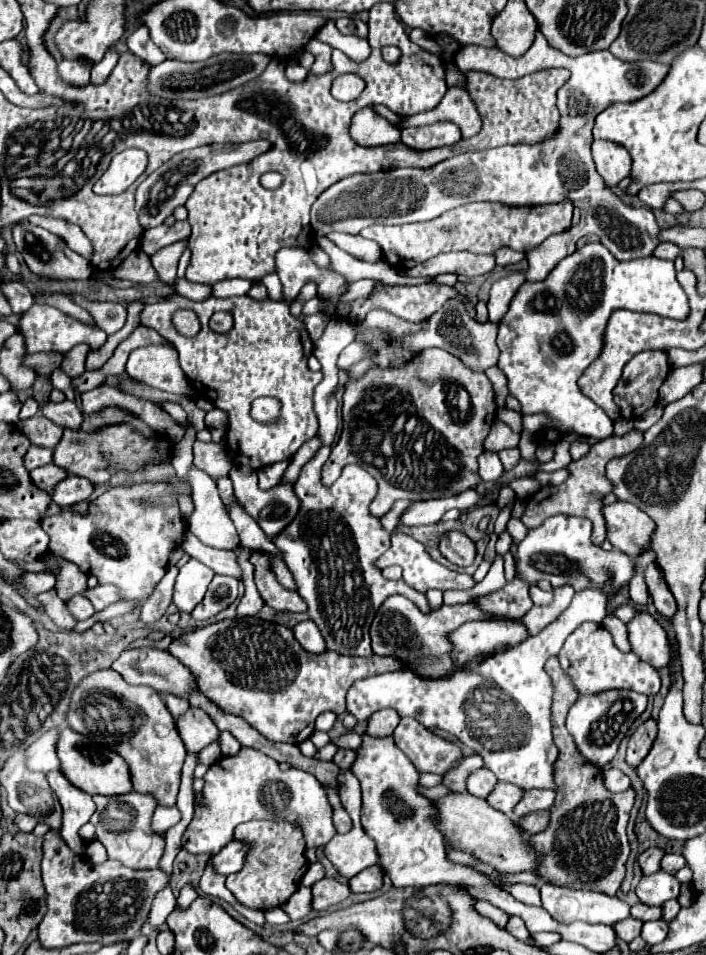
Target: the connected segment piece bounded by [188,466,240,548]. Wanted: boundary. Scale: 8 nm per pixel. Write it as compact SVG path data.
M196 466L190 470L192 480L192 498L196 510L188 518L190 532L204 544L216 546L216 548L236 548L240 544L238 532L226 514L226 508L220 500L218 488L212 482L212 478L206 478L204 472L200 472Z

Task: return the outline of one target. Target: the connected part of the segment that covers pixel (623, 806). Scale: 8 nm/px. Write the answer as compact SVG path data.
M550 658L546 662L546 672L554 684L554 704L552 704L552 724L554 724L554 740L560 748L560 756L556 762L556 802L550 808L552 820L550 826L534 834L530 838L532 846L542 852L542 864L538 874L548 878L550 884L562 884L562 878L568 878L572 888L576 890L594 890L602 894L614 896L620 888L626 874L626 860L630 854L630 842L626 836L626 826L630 820L630 810L634 806L636 790L630 788L626 792L608 792L604 786L604 770L586 762L578 748L574 746L574 738L570 738L564 718L570 706L578 700L578 690L570 686L570 678L562 670L558 658Z

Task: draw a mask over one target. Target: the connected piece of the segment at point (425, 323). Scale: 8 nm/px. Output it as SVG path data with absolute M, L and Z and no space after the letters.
M456 298L446 302L446 306L442 306L442 310L434 312L428 320L422 320L422 322L406 322L404 318L398 318L396 314L390 314L388 310L382 310L382 308L376 308L372 312L368 312L368 318L366 318L366 326L368 328L374 328L374 326L390 326L394 328L396 334L402 334L406 336L404 342L408 342L406 346L412 350L424 350L424 348L432 348L432 346L438 346L438 348L444 348L452 354L456 354L458 358L462 358L464 364L468 364L470 368L474 370L486 370L490 366L496 366L498 364L498 344L496 344L498 336L498 324L490 321L485 324L476 322L470 318L470 314L466 314L466 306L462 306L462 302L458 302Z

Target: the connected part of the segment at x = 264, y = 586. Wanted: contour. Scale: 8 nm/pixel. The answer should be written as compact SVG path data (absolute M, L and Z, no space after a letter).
M250 550L250 562L254 564L254 582L264 602L276 612L306 612L306 602L300 594L286 590L270 568L270 556L258 550Z

